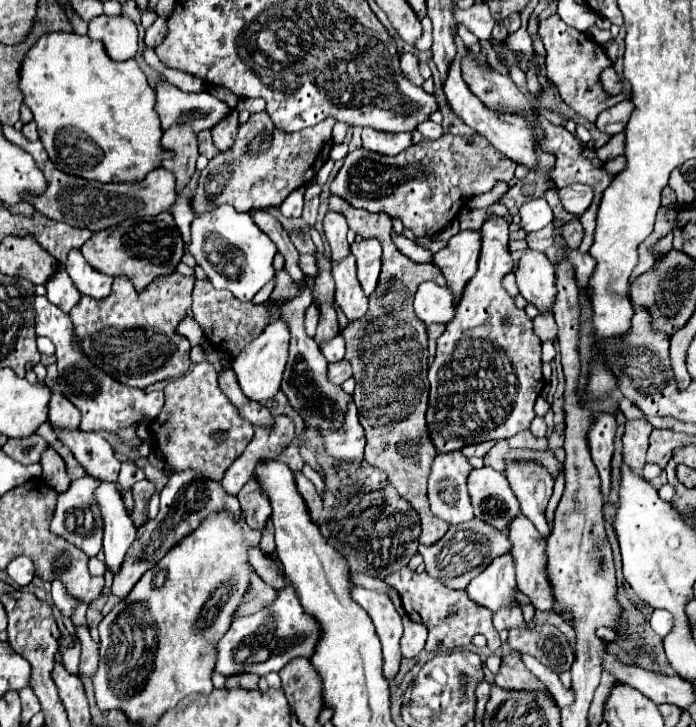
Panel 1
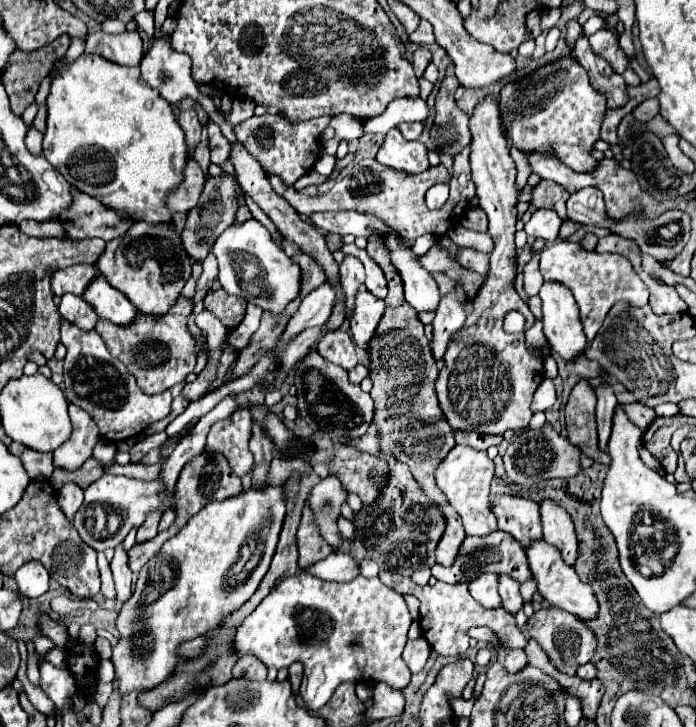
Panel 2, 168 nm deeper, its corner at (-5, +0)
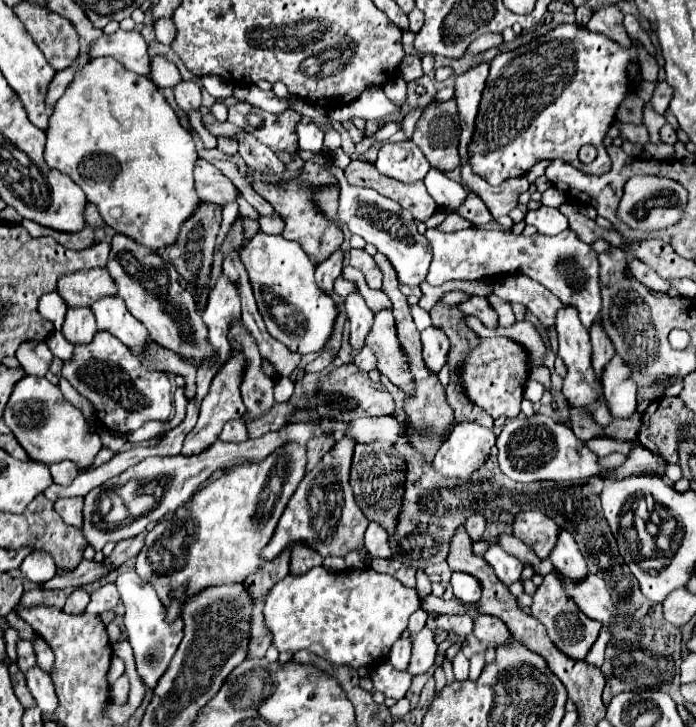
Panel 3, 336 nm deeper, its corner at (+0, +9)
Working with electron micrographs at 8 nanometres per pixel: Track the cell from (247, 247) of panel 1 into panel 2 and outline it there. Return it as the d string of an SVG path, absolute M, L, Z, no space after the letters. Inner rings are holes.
M248 220L242 226L226 228L212 246L212 254L220 264L218 280L232 296L244 298L246 302L256 304L274 316L280 316L286 306L300 296L300 266L274 244L270 232L258 220Z

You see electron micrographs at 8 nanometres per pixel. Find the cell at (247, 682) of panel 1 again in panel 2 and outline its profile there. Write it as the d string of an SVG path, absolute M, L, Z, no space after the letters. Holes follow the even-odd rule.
M246 654L246 658L240 658L232 670L234 678L246 678L246 680L264 680L266 678L266 666L258 662L258 658Z

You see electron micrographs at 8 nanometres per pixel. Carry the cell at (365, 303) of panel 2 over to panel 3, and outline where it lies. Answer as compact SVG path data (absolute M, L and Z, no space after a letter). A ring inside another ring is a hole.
M381 309L373 313L373 327L365 337L365 345L375 351L377 369L389 377L391 383L401 387L405 393L413 393L413 381L407 371L405 355L401 353L401 345L397 345L395 329L393 329L393 313L389 309Z

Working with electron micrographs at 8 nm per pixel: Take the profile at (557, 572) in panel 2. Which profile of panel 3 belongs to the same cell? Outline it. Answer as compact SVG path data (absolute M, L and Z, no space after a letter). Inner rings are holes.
M587 575L579 581L569 581L567 577L561 577L561 583L565 587L565 593L575 605L595 621L609 621L613 615L613 599L605 585L605 581L597 575Z

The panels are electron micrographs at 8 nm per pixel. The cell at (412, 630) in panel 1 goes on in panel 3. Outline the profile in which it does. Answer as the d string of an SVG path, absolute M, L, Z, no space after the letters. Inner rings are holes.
M397 639L395 645L391 647L391 653L389 653L389 663L399 669L399 671L405 671L407 665L409 665L409 659L411 659L411 641L409 639Z

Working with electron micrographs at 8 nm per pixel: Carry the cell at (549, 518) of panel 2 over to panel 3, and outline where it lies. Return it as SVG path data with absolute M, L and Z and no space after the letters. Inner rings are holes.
M561 529L557 535L557 543L553 547L553 551L549 553L551 563L555 565L555 569L559 573L563 573L565 577L579 581L581 577L587 575L587 565L585 559L573 539L573 535L567 529Z

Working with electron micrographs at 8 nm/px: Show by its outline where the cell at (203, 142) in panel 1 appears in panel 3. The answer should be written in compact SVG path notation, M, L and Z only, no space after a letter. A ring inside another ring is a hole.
M217 137L217 149L225 155L235 155L237 153L237 141L229 137Z

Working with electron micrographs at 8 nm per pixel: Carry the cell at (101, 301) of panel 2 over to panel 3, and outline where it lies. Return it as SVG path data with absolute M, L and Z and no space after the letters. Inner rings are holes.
M105 295L93 301L91 311L97 319L99 331L113 333L119 341L123 341L135 355L143 353L145 343L149 341L149 333L141 321L137 321L121 301L121 297Z

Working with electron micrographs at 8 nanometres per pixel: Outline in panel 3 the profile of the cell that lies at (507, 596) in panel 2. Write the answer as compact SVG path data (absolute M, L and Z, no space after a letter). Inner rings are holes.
M491 545L489 551L485 553L485 561L495 569L495 575L497 575L505 585L511 585L511 583L519 581L523 563L517 561L515 557L509 557L509 553L505 553L501 547Z

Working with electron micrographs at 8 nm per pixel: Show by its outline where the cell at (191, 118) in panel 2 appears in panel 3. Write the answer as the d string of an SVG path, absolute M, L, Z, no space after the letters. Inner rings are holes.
M185 81L175 89L175 101L183 113L197 111L201 107L201 87L193 81Z

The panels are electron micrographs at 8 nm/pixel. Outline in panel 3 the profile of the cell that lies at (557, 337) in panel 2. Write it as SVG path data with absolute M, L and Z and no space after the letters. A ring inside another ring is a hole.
M565 305L563 309L557 311L555 315L555 331L559 335L559 349L557 349L557 355L563 359L565 367L567 367L567 377L563 379L563 393L567 397L567 401L571 405L581 405L581 407L587 407L587 411L597 419L599 425L607 427L613 417L609 417L609 411L607 411L607 405L603 401L603 393L601 393L601 387L595 379L595 373L591 369L591 361L589 361L589 353L591 353L591 345L589 345L589 331L581 325L579 321L579 311L575 309L575 305Z

